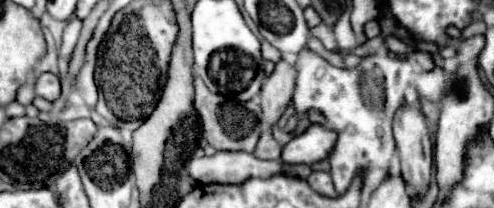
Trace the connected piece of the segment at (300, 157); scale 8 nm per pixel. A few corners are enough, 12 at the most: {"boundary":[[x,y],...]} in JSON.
{"boundary":[[323,125],[283,147],[285,163],[317,163],[333,149],[337,135]]}

